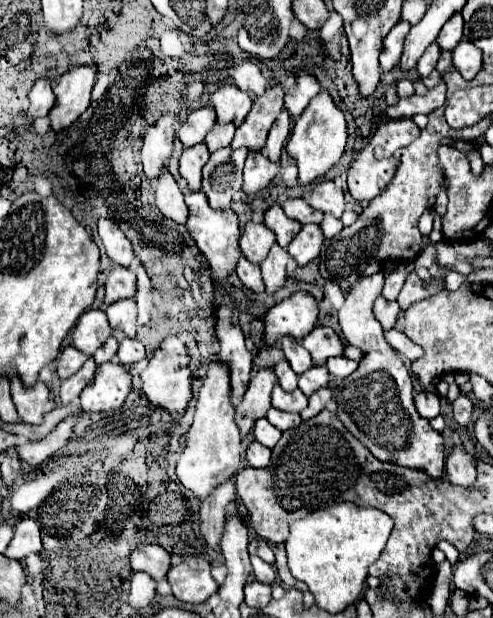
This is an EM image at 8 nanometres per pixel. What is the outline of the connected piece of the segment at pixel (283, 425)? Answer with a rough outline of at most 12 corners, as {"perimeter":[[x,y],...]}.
{"perimeter":[[277,408],[267,412],[269,420],[281,432],[299,426],[301,416]]}

